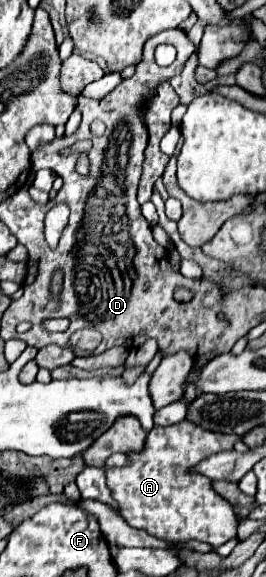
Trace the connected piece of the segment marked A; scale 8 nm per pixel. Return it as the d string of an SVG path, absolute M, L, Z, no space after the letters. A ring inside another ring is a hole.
M182 421L172 427L154 427L142 451L128 455L128 465L106 469L108 489L118 503L120 515L136 529L152 531L154 537L168 543L188 543L192 539L220 547L236 535L236 517L232 505L216 493L212 479L198 475L194 467L220 451L232 451L240 435L204 431L202 427Z

